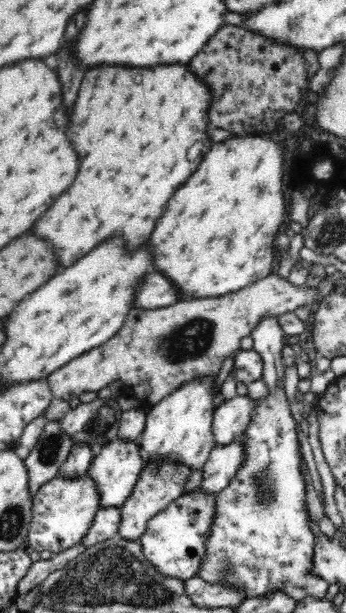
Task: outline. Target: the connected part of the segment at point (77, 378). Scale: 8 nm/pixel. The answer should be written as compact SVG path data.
M271 273L239 291L221 297L181 299L177 303L157 309L133 308L127 314L121 329L109 341L71 359L67 365L59 367L47 377L51 394L54 399L70 402L73 397L79 398L81 393L98 393L113 381L123 381L127 393L131 393L133 398L149 405L158 405L185 384L203 380L204 377L217 377L223 367L223 361L240 349L241 339L249 337L251 331L257 327L257 323L261 323L261 319L293 312L301 305L314 307L313 301L316 295L316 287L307 288L305 285L297 287L277 273Z

